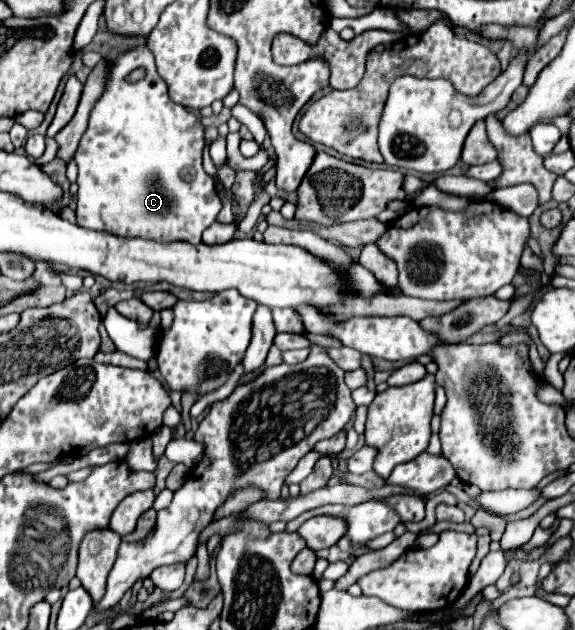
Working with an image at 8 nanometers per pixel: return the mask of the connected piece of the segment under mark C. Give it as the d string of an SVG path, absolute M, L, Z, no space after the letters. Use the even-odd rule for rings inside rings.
M140 46L132 52L126 52L120 56L120 60L110 62L112 72L110 72L110 80L106 84L106 92L100 96L100 100L96 102L94 110L90 112L90 124L88 130L84 132L80 146L76 150L76 164L78 164L78 210L76 210L76 222L84 228L92 228L92 230L106 230L106 232L114 232L120 236L150 236L152 240L190 240L194 244L198 244L202 240L202 232L216 220L216 214L222 208L222 202L218 198L216 192L216 182L210 174L206 174L204 166L202 166L202 150L204 150L204 126L200 122L200 118L196 114L192 114L190 110L186 110L184 106L172 102L168 98L168 88L166 82L158 76L156 72L156 64L154 64L154 56L146 46ZM136 68L144 68L146 76L142 80L138 80L136 84L126 82L126 76L136 70Z

